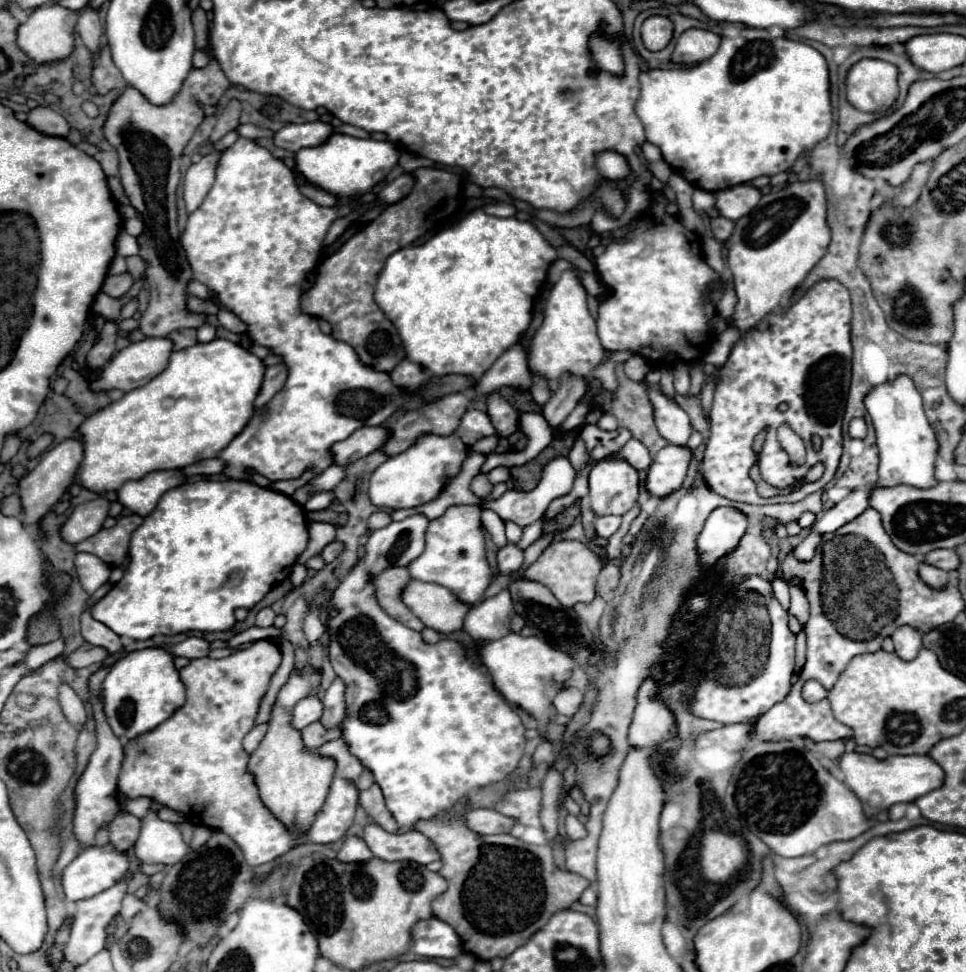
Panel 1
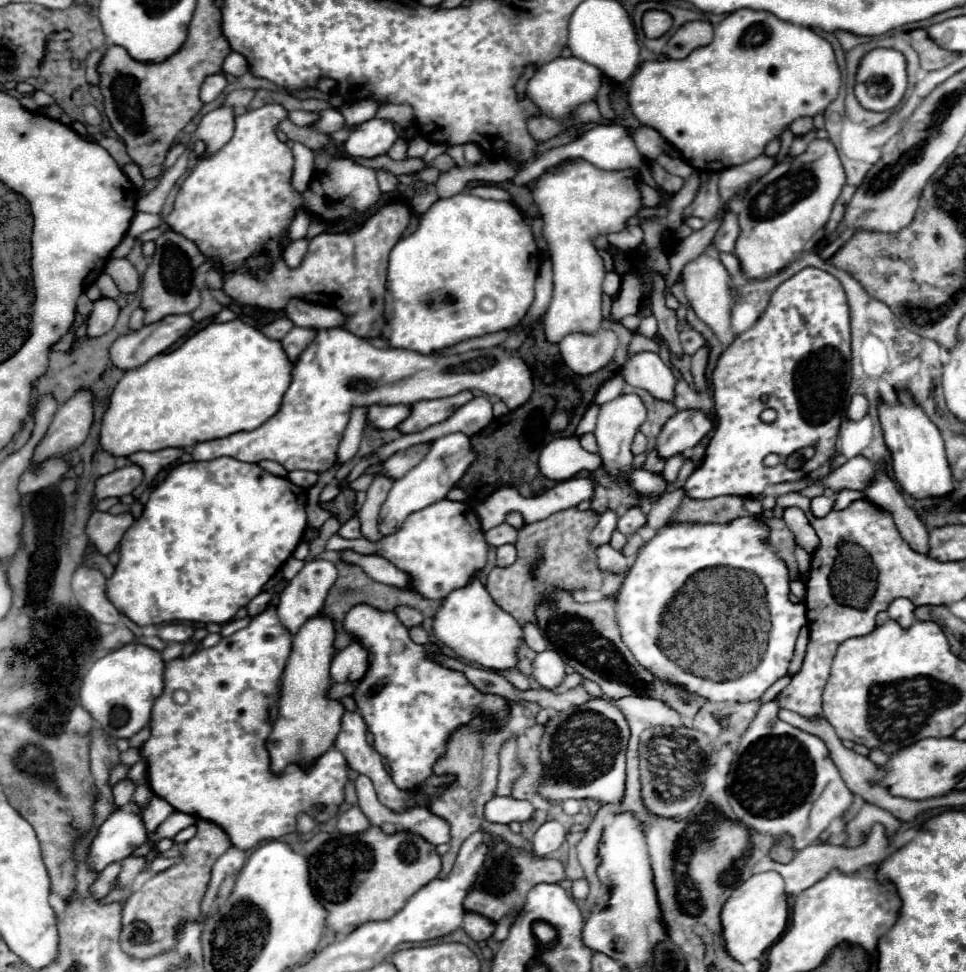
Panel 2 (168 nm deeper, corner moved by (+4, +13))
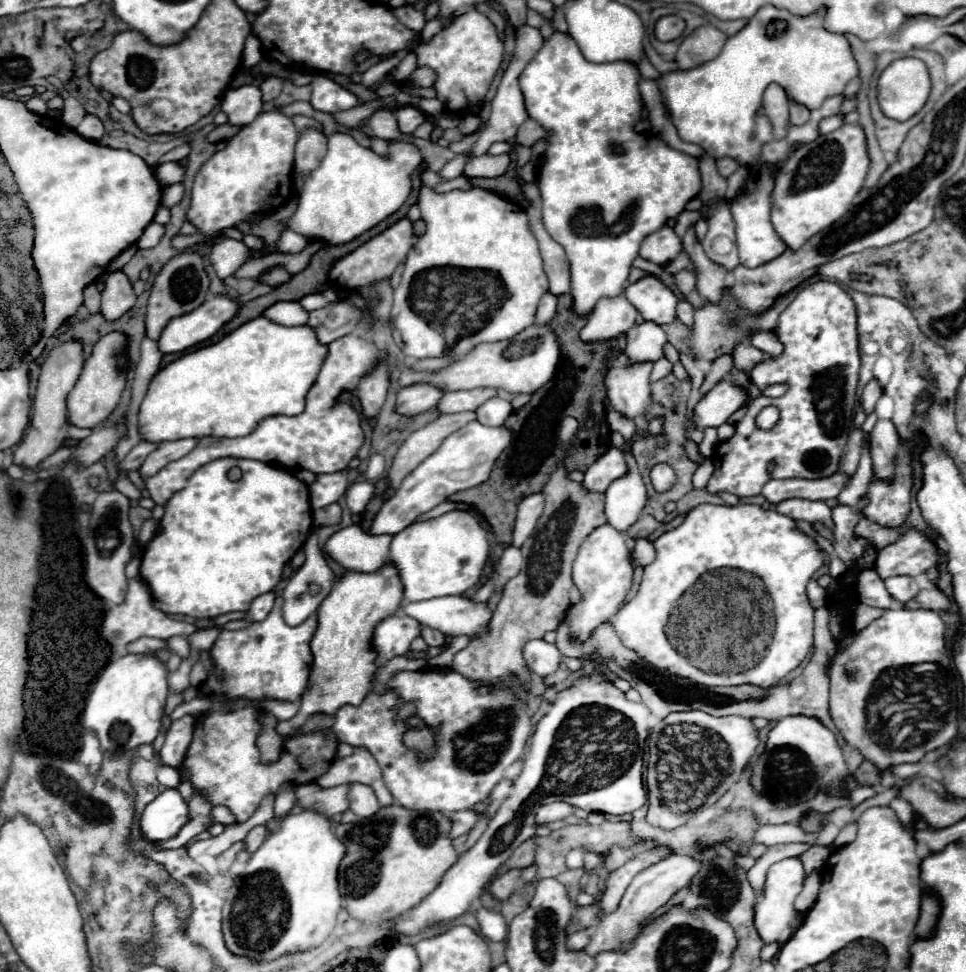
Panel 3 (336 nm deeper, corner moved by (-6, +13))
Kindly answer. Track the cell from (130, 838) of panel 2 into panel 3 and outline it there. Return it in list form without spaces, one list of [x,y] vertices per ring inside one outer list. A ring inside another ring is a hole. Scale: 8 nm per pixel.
[[[177,788],[159,794],[141,816],[141,832],[149,840],[173,838],[189,822],[189,804]]]

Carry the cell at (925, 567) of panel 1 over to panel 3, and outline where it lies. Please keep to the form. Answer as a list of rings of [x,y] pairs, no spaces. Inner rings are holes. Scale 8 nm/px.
[[[877,420],[875,428],[871,430],[871,458],[873,470],[877,478],[891,478],[893,476],[893,458],[899,448],[899,434],[891,420]]]

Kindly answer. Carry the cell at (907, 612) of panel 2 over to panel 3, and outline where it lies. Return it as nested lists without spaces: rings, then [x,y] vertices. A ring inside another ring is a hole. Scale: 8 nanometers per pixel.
[[[891,576],[885,580],[885,586],[889,594],[899,602],[907,602],[919,592],[919,582],[913,576]]]

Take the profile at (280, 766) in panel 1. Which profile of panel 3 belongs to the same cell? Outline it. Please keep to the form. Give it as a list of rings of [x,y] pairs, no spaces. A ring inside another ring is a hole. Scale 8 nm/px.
[[[385,562],[379,570],[371,572],[371,574],[365,574],[365,572],[345,572],[343,576],[339,576],[335,582],[333,582],[333,588],[329,592],[329,596],[321,602],[317,614],[319,614],[319,626],[317,626],[317,632],[313,636],[313,642],[311,642],[311,652],[313,652],[313,668],[311,668],[311,676],[309,676],[309,694],[311,696],[303,696],[301,698],[301,706],[299,706],[299,712],[289,718],[289,720],[281,720],[277,722],[275,730],[279,734],[293,734],[311,714],[317,714],[317,712],[323,712],[323,714],[335,714],[341,706],[345,704],[361,704],[363,698],[369,694],[371,690],[371,682],[375,678],[375,672],[377,672],[377,652],[373,648],[373,630],[375,626],[393,616],[399,606],[403,602],[403,588],[401,588],[401,576],[397,576],[397,568],[393,568],[393,562]]]

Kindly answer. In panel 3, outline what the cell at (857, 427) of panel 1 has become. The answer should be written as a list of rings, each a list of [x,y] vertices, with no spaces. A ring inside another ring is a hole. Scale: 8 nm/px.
[[[875,378],[869,380],[867,386],[865,386],[865,390],[863,390],[863,396],[861,396],[861,404],[863,404],[863,408],[865,408],[867,414],[873,412],[873,408],[875,408],[875,404],[877,404],[877,400],[879,400],[881,394],[883,394],[883,390],[881,390],[879,382]]]

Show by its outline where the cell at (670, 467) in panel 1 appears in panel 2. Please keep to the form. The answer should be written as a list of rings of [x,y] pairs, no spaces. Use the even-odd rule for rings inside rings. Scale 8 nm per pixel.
[[[701,410],[677,412],[657,436],[655,452],[663,460],[669,460],[677,454],[687,454],[711,430],[711,426],[711,420]]]

